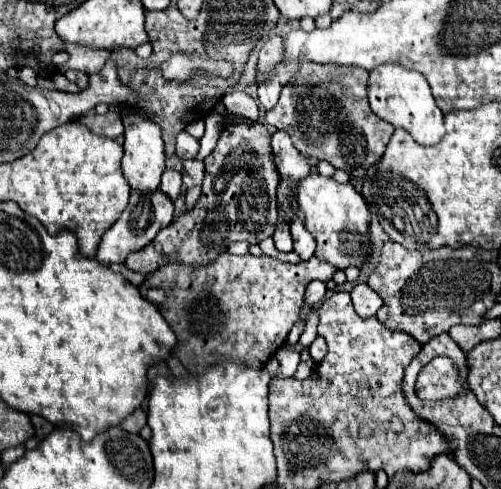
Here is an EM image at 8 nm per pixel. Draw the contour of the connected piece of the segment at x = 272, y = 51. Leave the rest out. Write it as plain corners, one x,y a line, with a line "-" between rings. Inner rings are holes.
270,34
266,38
266,42
262,44
262,50
260,50
260,58
258,58
258,70
262,74
258,74
260,80
266,80
274,68
274,64
278,64
282,56
282,36
278,34

